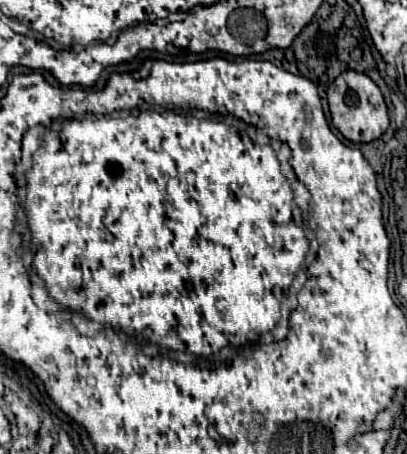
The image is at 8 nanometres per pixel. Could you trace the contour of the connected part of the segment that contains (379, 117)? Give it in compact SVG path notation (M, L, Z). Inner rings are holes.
M357 71L341 73L329 87L329 109L333 125L341 131L341 135L353 143L369 143L375 141L389 127L389 109L385 99L371 77Z

